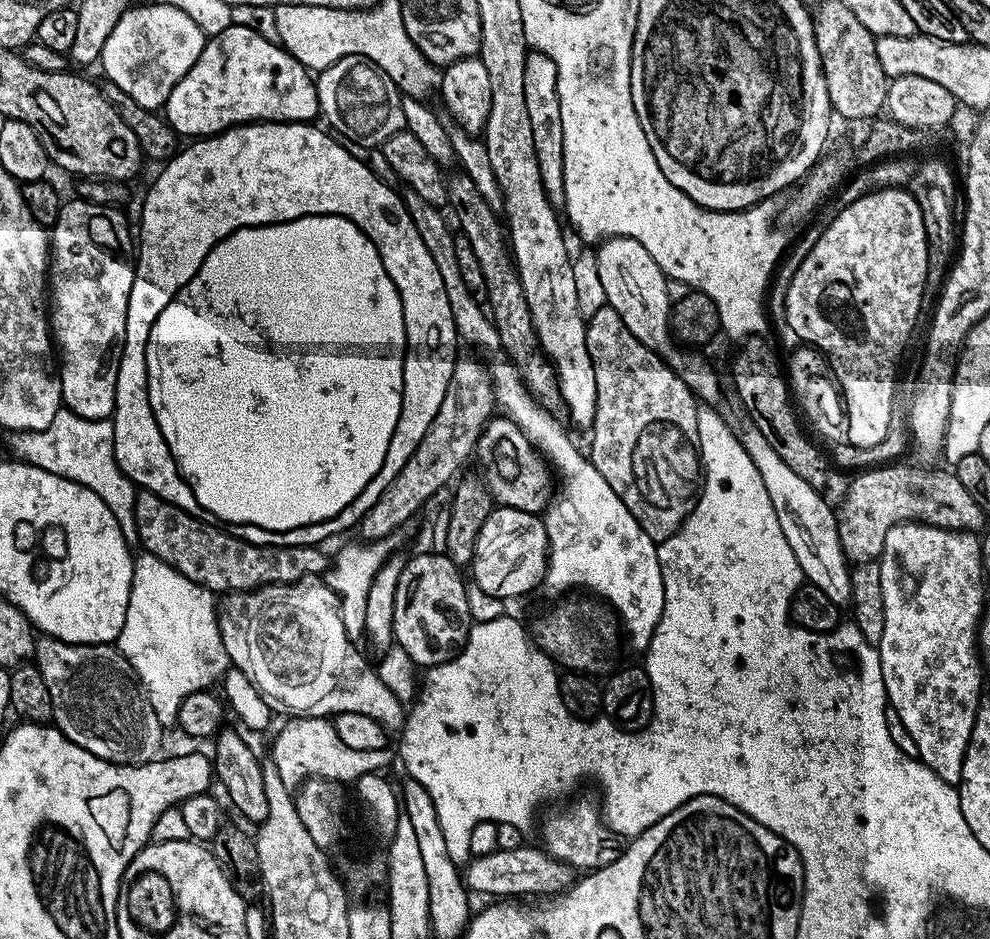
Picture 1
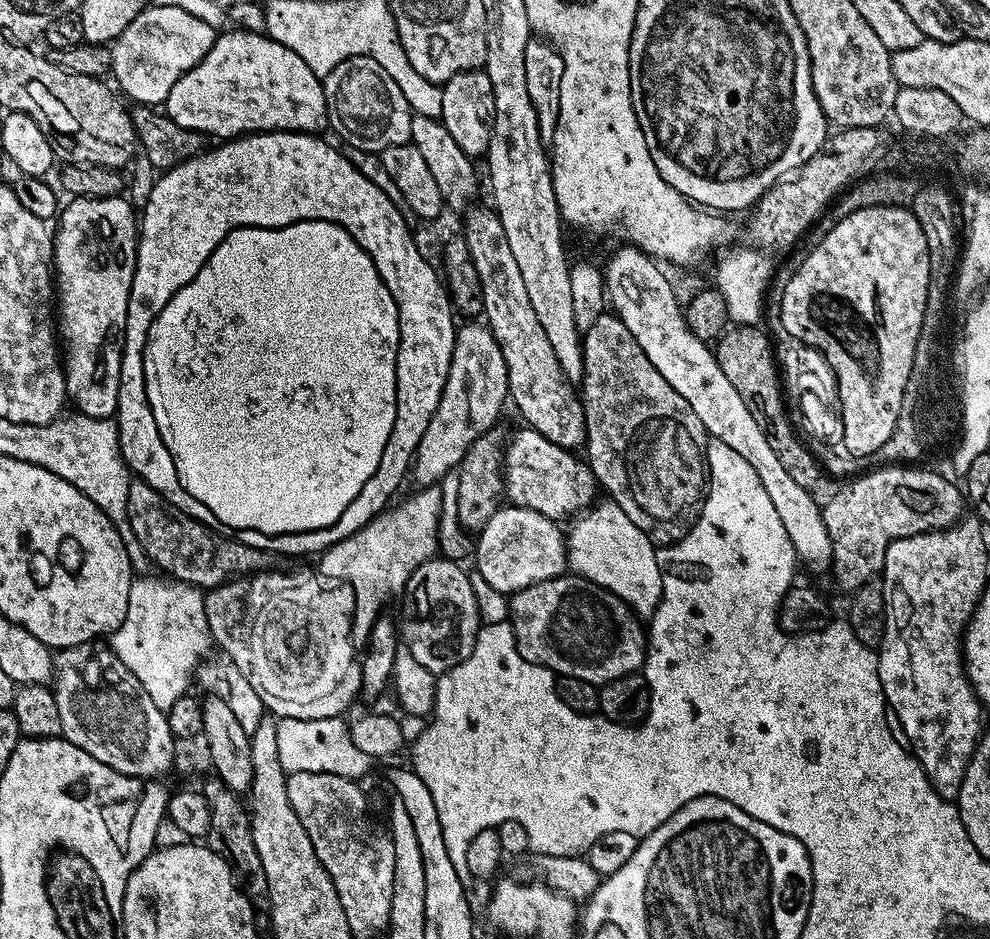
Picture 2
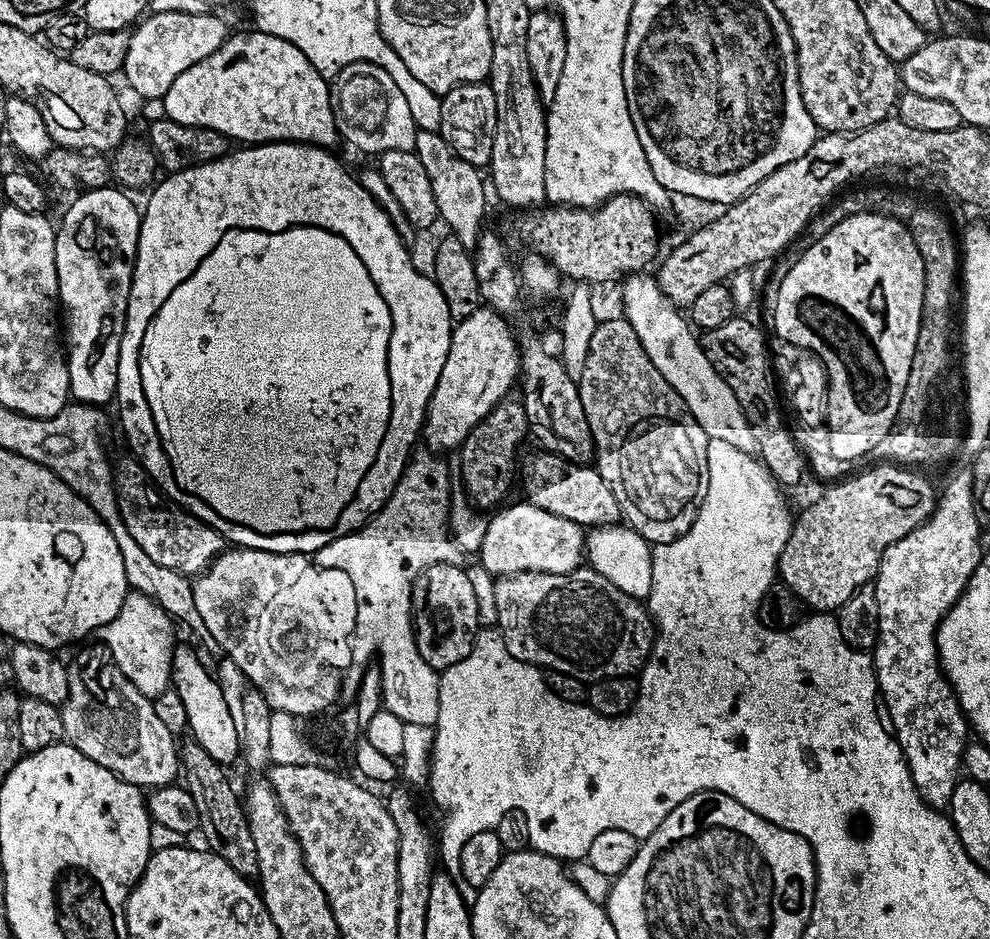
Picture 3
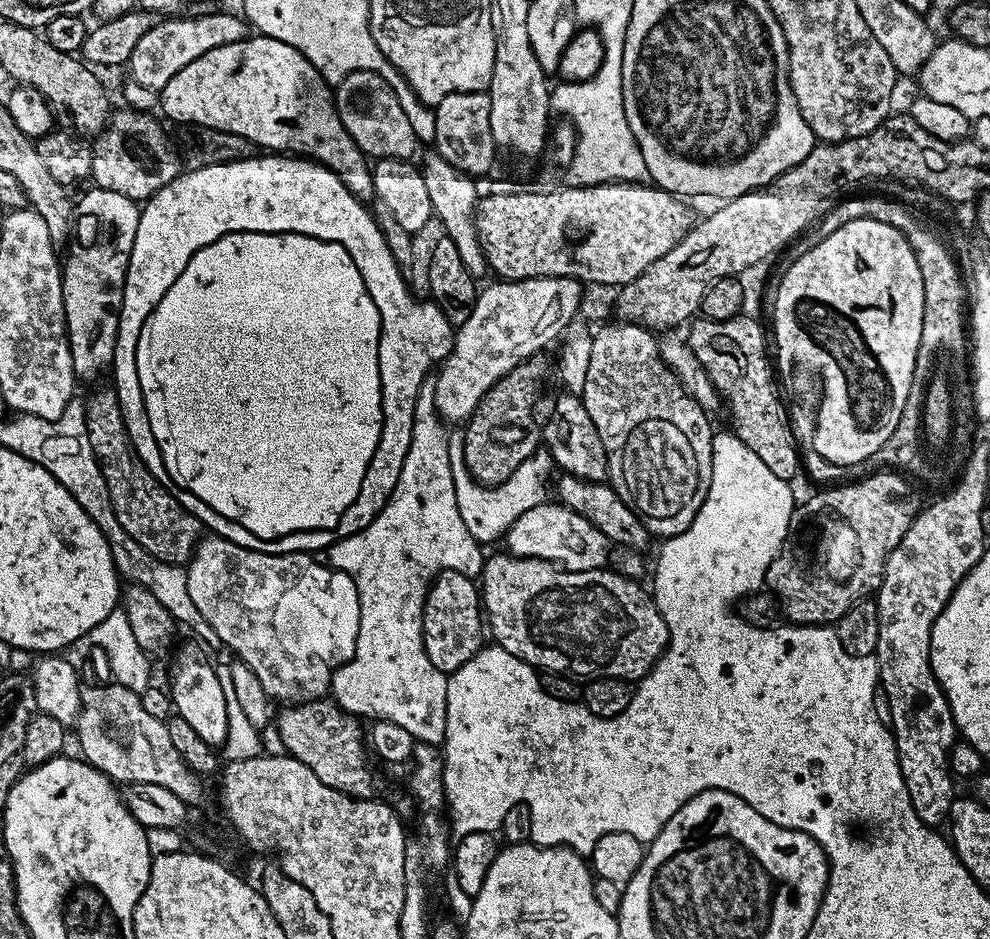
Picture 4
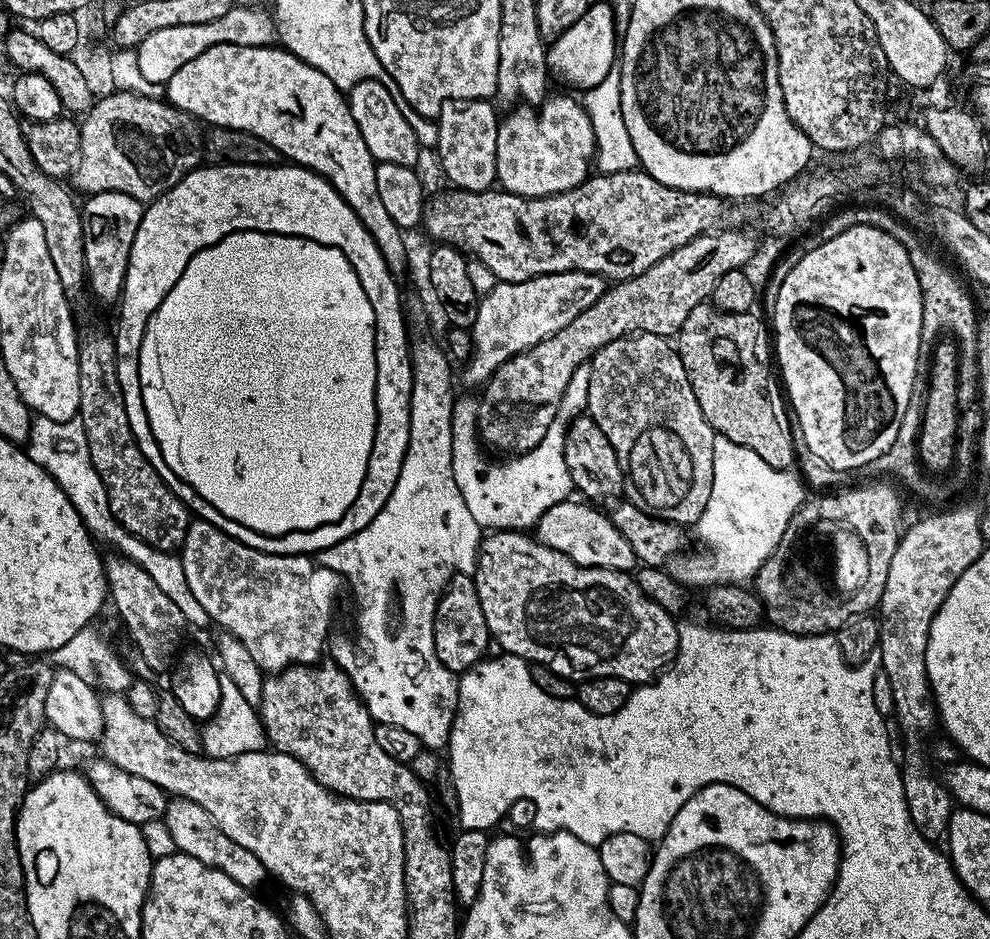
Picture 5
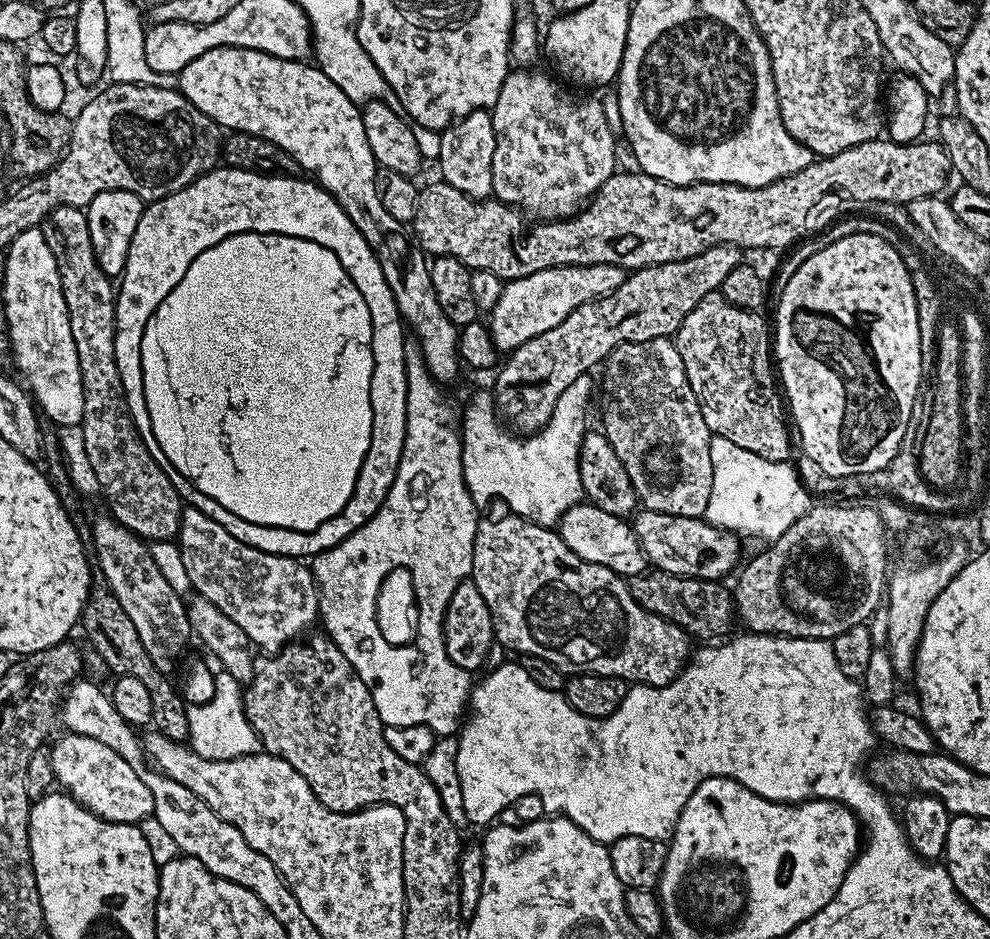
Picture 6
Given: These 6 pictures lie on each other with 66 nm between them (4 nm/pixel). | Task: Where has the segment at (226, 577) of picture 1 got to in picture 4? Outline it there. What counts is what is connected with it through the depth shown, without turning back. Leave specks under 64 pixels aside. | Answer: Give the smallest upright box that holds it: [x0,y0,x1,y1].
[84,387,202,565]

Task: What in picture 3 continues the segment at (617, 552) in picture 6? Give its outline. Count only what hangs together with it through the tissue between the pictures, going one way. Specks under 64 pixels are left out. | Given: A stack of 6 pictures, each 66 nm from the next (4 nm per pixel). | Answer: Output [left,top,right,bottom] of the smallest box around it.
[478,502,585,578]

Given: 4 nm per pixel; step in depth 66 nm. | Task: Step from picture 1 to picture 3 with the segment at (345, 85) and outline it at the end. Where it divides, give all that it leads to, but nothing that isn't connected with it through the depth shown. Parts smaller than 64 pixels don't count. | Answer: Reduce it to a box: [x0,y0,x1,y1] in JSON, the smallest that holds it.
[330,62,418,154]

